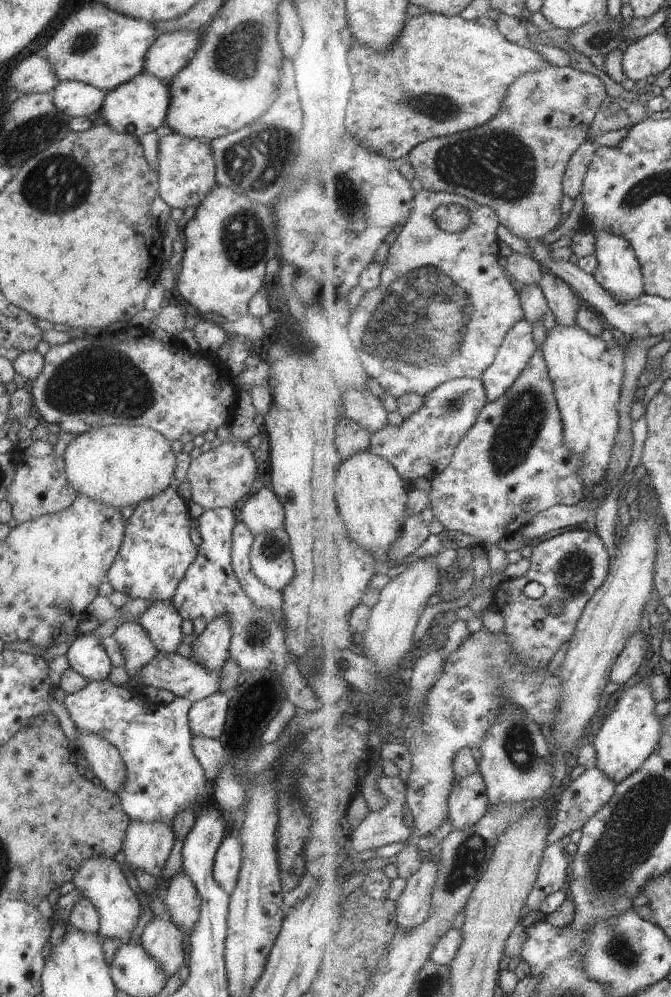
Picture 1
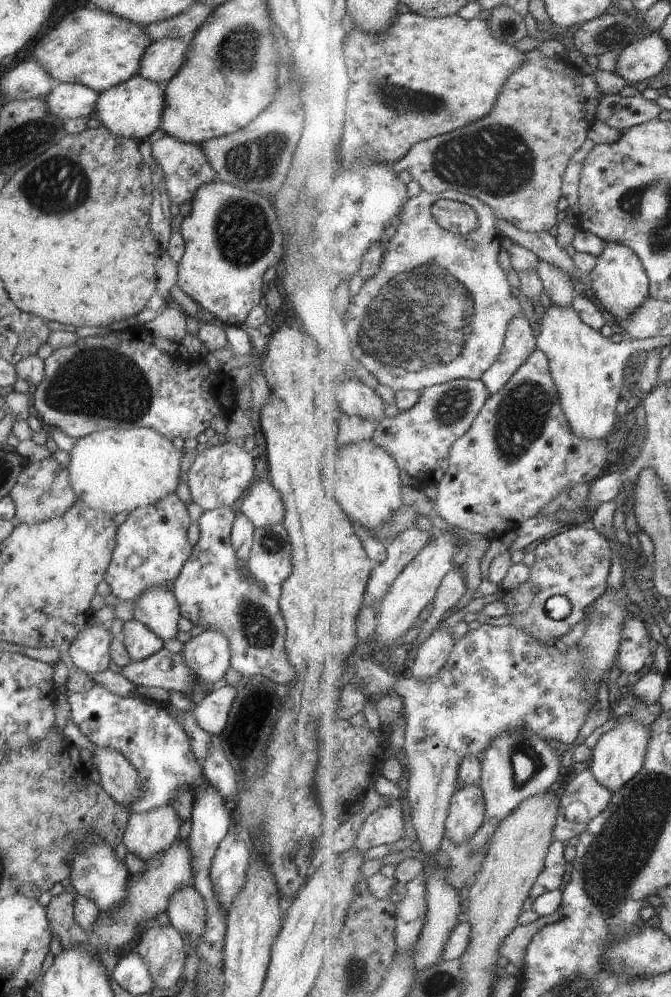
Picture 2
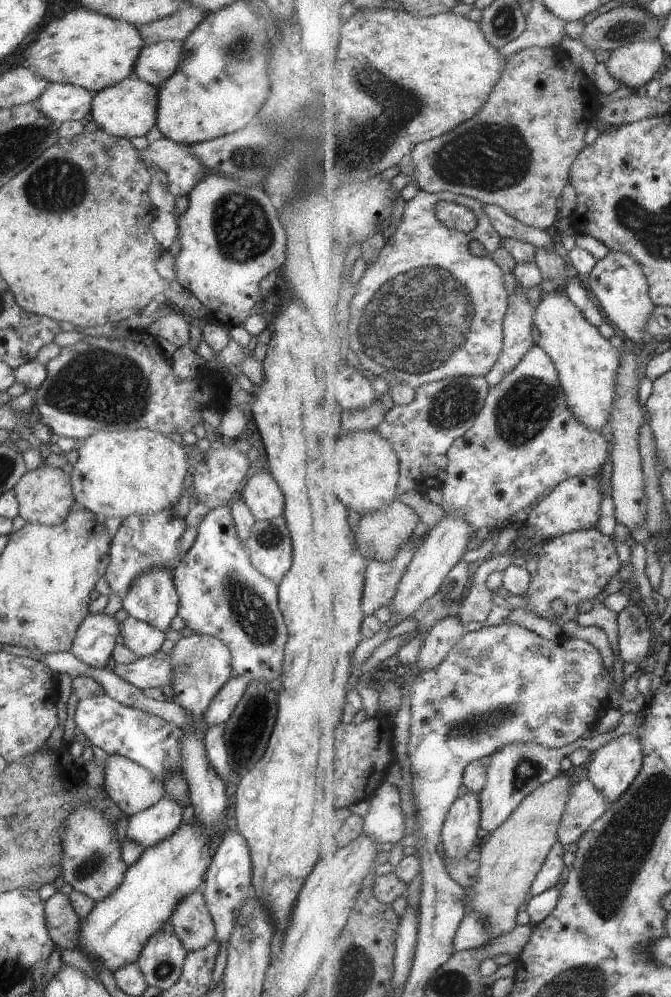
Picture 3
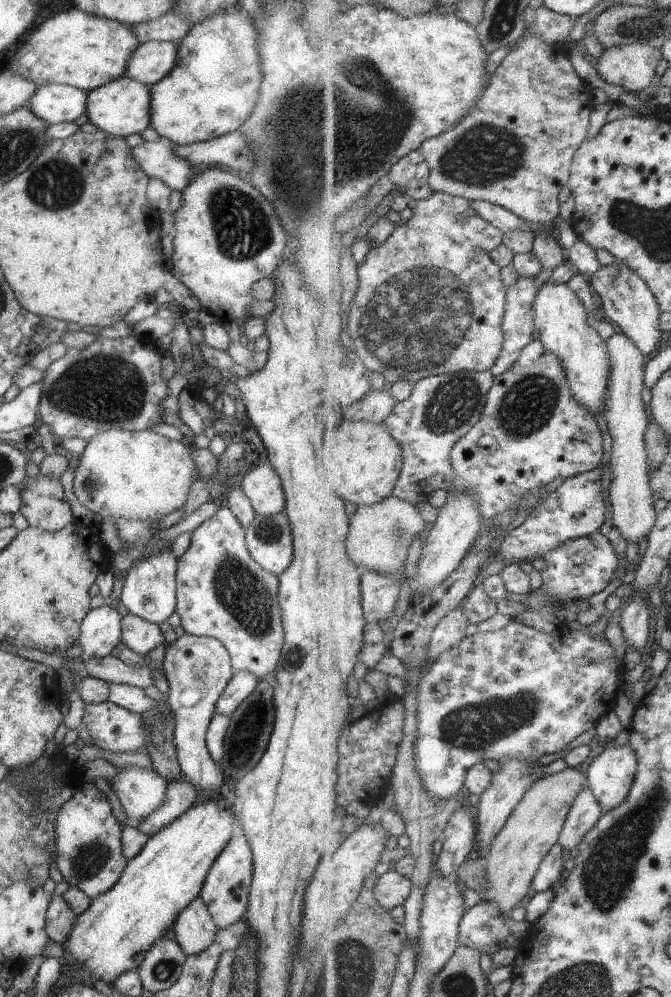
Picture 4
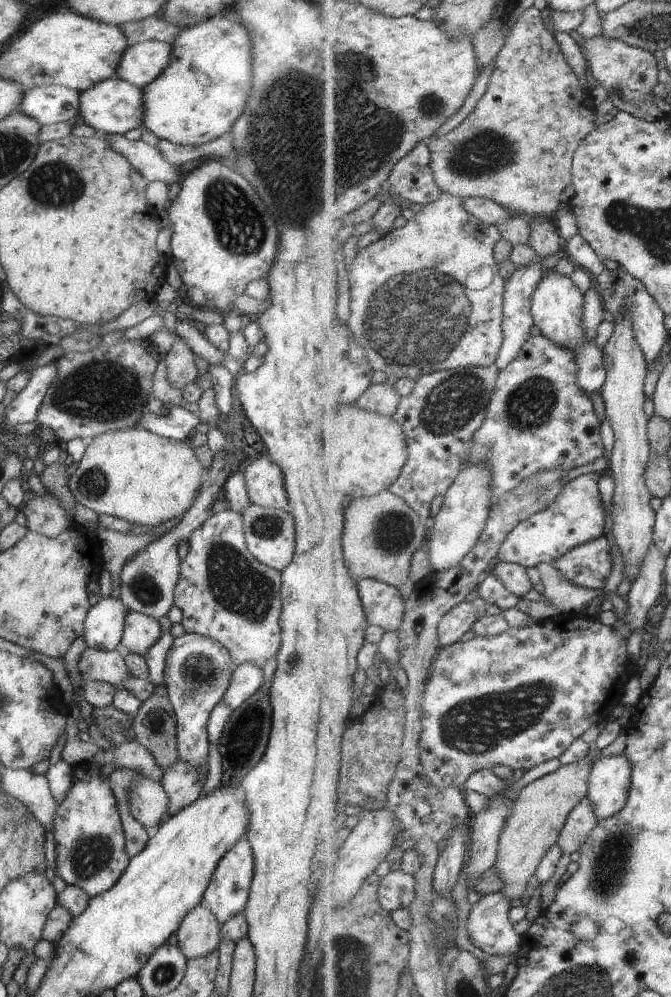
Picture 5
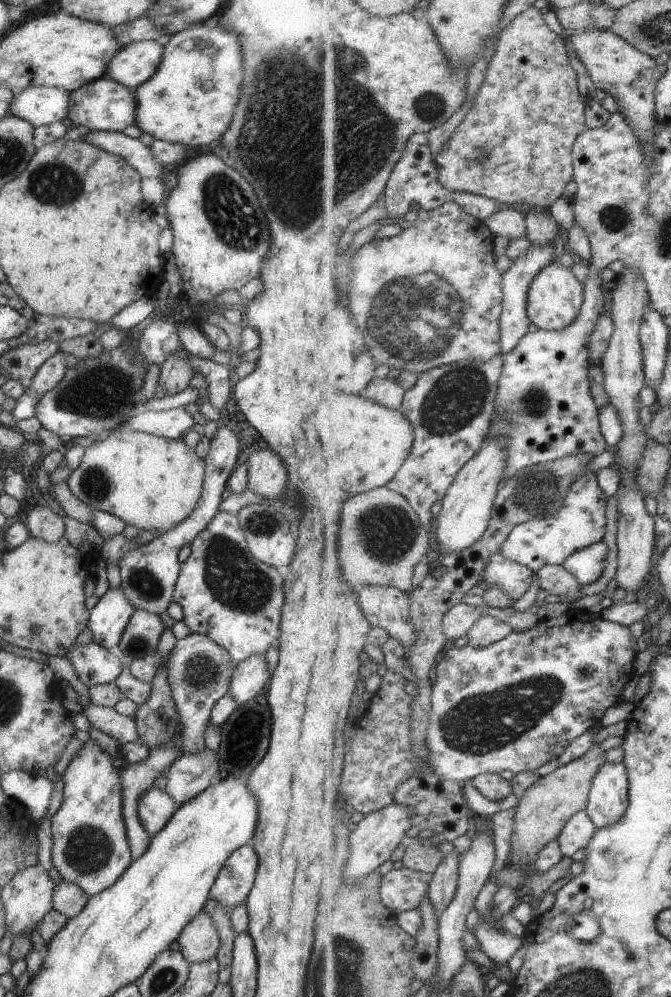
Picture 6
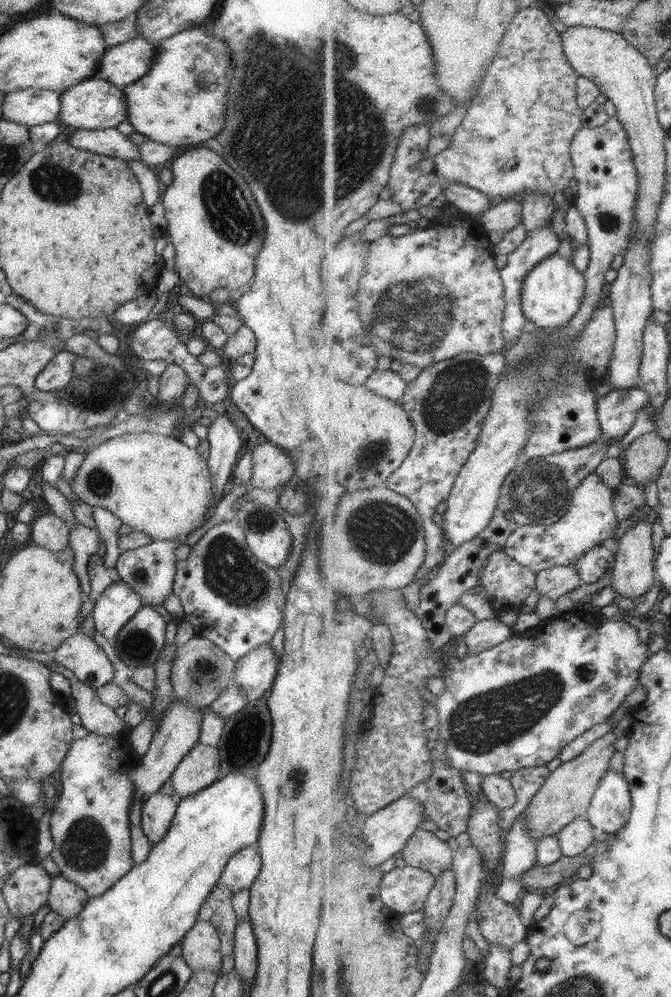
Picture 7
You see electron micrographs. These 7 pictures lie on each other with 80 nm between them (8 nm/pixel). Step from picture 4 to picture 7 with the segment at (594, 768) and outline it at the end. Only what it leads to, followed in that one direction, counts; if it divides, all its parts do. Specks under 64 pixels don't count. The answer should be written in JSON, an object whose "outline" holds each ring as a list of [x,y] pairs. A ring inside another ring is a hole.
{"outline":[[[609,771],[601,780],[585,818],[597,832],[615,835],[627,826],[633,808],[630,784],[624,773]]]}

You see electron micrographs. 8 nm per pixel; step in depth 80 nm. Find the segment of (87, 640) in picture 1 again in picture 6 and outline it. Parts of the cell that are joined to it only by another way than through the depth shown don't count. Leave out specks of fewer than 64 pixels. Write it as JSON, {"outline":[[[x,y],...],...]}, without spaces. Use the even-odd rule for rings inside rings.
{"outline":[[[109,587],[98,598],[97,603],[88,610],[86,626],[92,634],[92,642],[106,649],[115,646],[134,610],[134,606],[124,597],[123,591],[119,587]]]}

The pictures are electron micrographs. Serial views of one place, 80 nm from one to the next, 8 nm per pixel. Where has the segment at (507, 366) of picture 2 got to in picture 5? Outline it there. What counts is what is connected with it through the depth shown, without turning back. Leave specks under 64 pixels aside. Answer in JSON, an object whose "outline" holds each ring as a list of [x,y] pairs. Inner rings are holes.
{"outline":[[[543,257],[536,258],[536,263],[531,263],[527,266],[518,266],[515,268],[512,275],[506,280],[506,294],[504,300],[504,319],[502,322],[502,329],[504,332],[504,341],[502,350],[499,353],[496,365],[500,370],[505,370],[512,360],[518,358],[523,344],[531,338],[531,330],[535,325],[534,316],[532,312],[532,302],[534,292],[537,290],[538,284],[542,282],[544,277],[543,272]]]}

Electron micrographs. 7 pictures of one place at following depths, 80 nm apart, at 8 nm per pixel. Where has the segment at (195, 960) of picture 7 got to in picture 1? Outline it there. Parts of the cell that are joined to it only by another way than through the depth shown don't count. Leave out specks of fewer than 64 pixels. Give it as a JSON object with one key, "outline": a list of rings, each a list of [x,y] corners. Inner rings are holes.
{"outline":[[[181,872],[169,880],[162,898],[168,919],[188,936],[199,918],[200,898],[189,877]]]}

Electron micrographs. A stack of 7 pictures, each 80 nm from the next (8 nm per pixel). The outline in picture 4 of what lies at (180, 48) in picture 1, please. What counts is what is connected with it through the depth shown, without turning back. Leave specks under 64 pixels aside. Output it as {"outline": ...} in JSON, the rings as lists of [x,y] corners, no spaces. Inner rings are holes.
{"outline":[[[147,41],[137,45],[124,64],[127,78],[151,86],[162,79],[175,64],[177,44],[171,41]]]}

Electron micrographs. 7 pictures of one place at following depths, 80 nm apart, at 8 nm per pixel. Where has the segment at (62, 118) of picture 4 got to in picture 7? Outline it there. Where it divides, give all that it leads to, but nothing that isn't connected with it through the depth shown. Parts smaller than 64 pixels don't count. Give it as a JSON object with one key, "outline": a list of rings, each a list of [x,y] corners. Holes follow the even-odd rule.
{"outline":[[[27,87],[3,97],[1,119],[25,125],[42,125],[56,120],[60,109],[57,91]]]}

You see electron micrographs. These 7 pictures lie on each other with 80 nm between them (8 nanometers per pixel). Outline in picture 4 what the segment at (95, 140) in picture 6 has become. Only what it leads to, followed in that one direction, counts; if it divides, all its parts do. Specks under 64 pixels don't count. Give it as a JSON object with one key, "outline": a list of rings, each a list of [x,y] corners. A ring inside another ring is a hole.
{"outline":[[[165,138],[143,141],[130,148],[132,159],[151,179],[159,179],[171,190],[181,190],[192,179],[190,164],[172,154],[171,142]]]}

